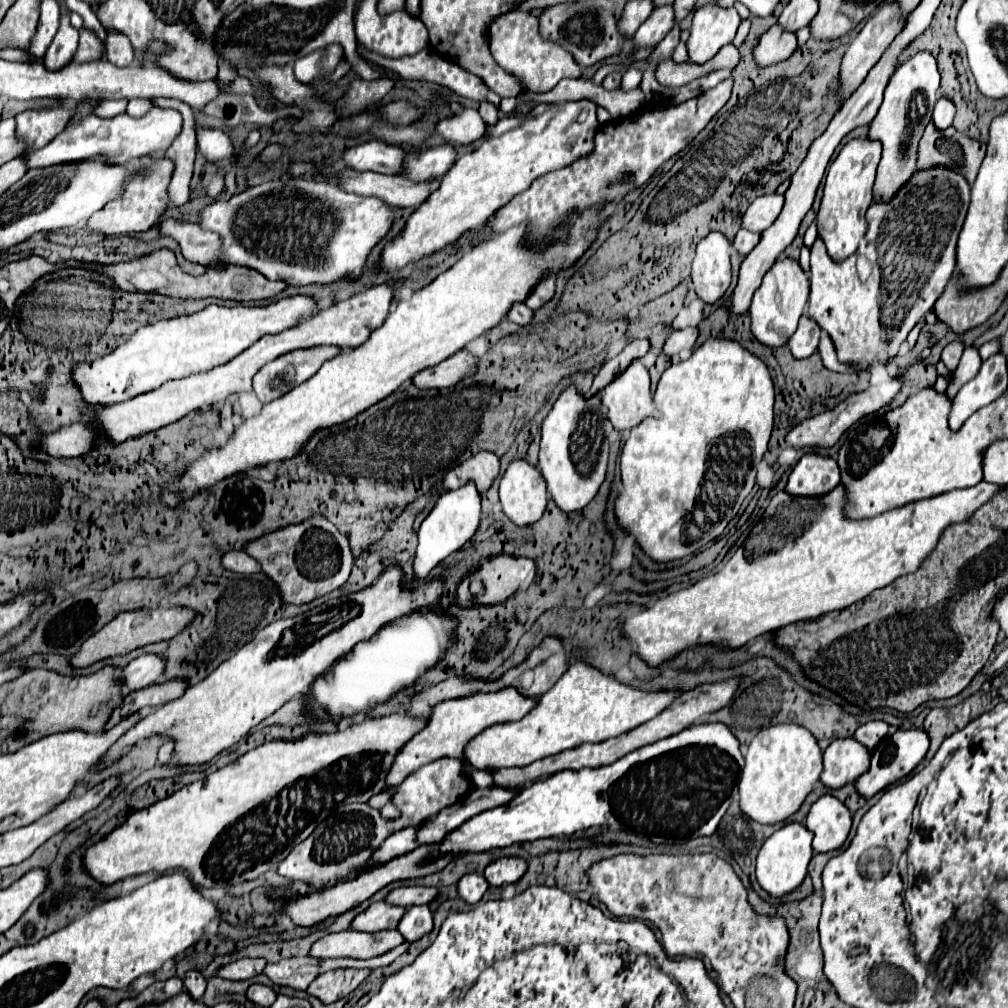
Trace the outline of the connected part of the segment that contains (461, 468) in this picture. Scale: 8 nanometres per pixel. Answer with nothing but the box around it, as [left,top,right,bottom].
[444,450,500,492]

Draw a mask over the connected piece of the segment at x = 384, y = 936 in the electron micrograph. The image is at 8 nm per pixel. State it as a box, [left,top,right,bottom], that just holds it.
[310,930,404,958]

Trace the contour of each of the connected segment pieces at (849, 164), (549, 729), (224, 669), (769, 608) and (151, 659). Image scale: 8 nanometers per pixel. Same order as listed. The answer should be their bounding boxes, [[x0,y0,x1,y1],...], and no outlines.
[[818,136,882,260],[464,662,676,770],[94,566,444,770],[624,480,1000,666],[120,654,166,694]]

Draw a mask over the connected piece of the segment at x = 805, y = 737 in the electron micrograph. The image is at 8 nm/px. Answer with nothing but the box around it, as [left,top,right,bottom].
[740,722,824,824]

